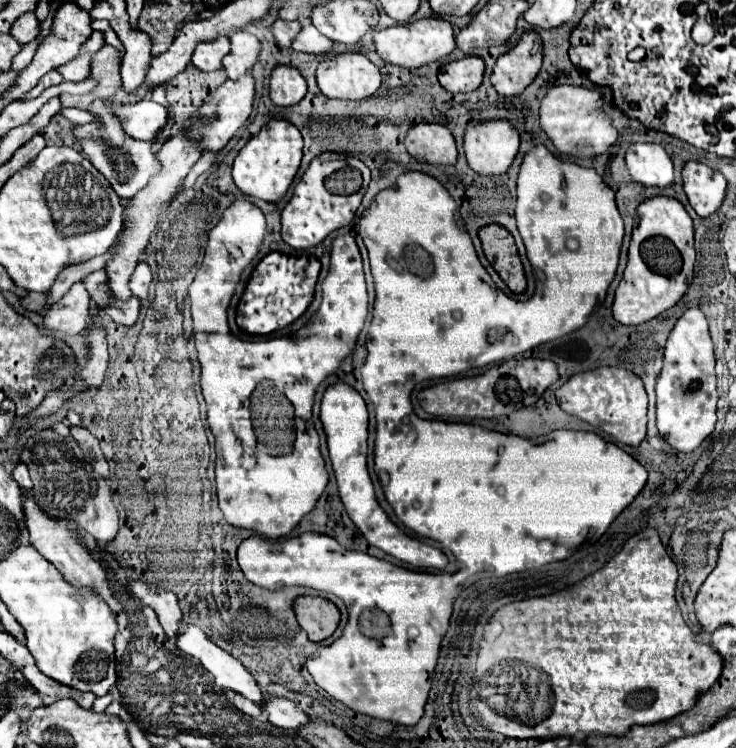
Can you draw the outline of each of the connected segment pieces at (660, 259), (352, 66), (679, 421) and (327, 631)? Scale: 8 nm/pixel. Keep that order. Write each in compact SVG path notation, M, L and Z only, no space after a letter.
M655 195L637 207L637 215L627 267L613 303L613 317L623 325L639 325L671 309L689 289L695 265L693 221L677 199Z
M339 53L317 67L317 85L329 99L367 99L381 87L381 73L363 53Z
M687 309L675 323L669 333L663 357L663 369L657 379L657 429L661 437L677 451L693 451L697 449L715 429L717 421L717 387L715 387L715 355L713 341L709 335L707 319L701 309Z
M297 597L293 609L311 641L323 641L337 629L339 609L325 597Z

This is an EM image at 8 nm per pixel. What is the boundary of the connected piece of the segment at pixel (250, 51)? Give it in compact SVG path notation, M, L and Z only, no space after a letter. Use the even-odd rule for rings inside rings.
M237 31L231 35L231 51L223 57L223 69L229 79L239 79L243 73L251 71L257 61L261 43L255 35L247 31Z

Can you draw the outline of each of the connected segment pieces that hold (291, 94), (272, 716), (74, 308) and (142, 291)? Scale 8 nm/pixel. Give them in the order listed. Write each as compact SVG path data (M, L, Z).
M277 65L271 71L269 79L269 97L275 105L295 105L299 103L307 93L307 81L305 77L289 65Z
M269 697L263 709L267 711L267 719L271 725L287 731L299 729L301 725L309 723L309 717L293 701L285 697Z
M75 283L65 297L51 305L45 313L45 331L63 331L67 335L77 335L87 327L91 309L91 297L83 283Z
M139 263L135 273L131 275L131 281L129 281L129 289L135 297L139 299L145 299L147 297L147 289L149 289L149 283L151 283L151 271L147 267L147 263Z

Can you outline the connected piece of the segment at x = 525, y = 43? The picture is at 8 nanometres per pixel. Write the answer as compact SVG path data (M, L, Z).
M537 31L523 33L517 45L499 55L493 67L491 83L497 89L497 93L505 97L521 95L541 69L541 57L543 57L541 53L543 53L543 41L539 33Z

